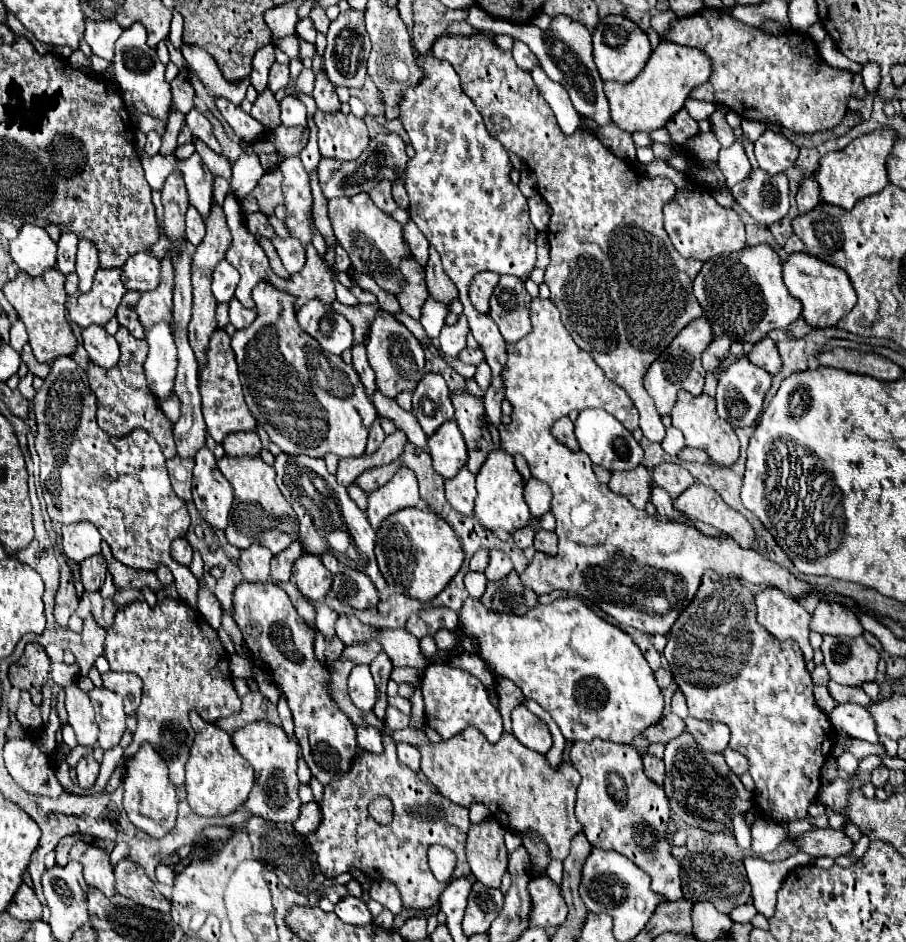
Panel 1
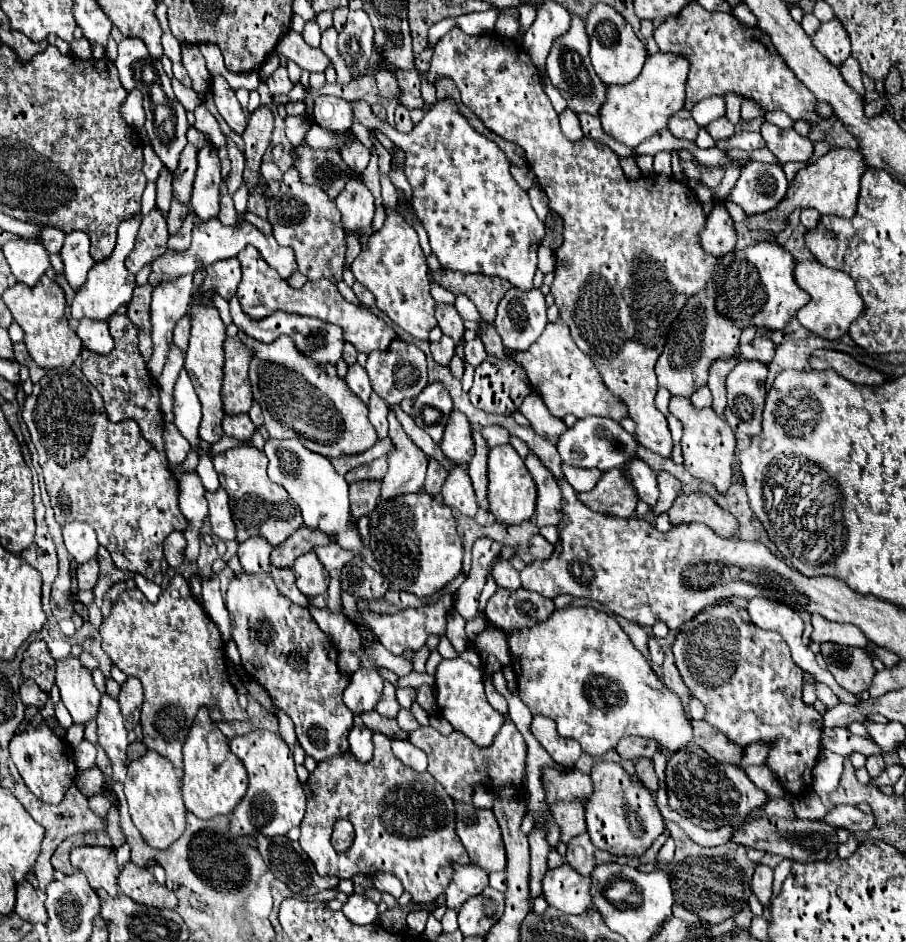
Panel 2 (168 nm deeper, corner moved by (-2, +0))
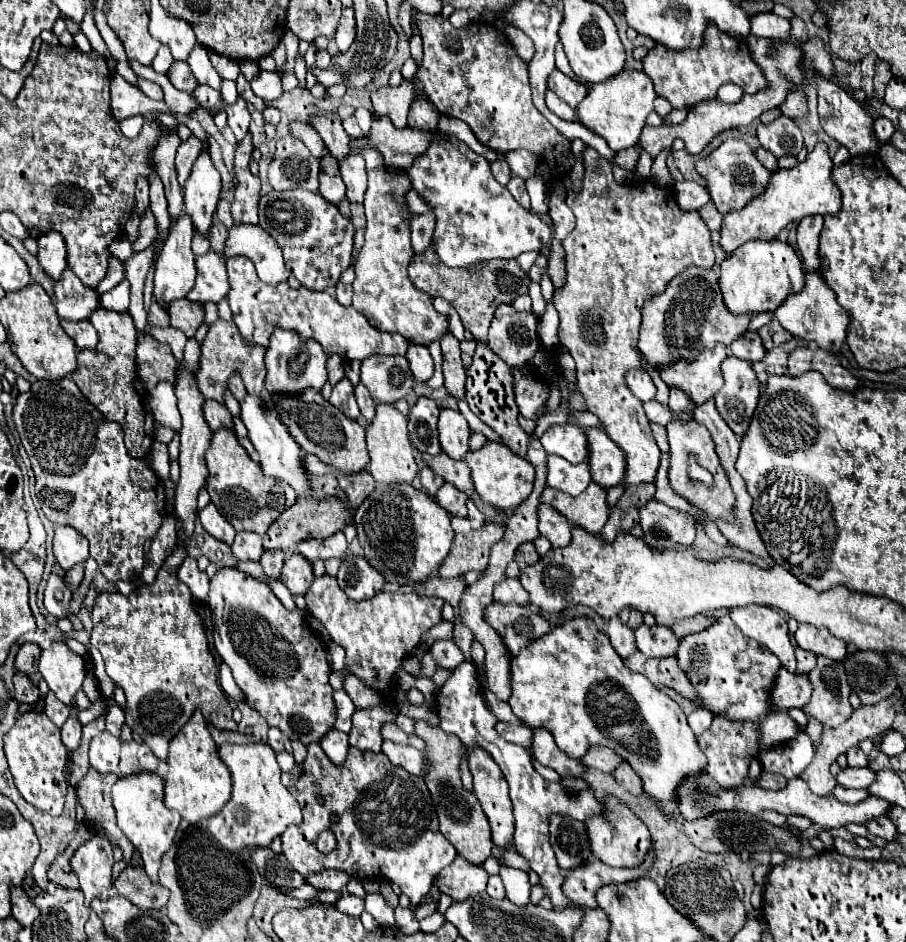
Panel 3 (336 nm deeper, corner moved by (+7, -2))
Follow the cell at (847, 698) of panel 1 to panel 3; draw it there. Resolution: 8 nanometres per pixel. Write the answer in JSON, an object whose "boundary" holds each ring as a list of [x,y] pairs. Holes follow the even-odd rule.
{"boundary":[[[781,667],[777,673],[777,681],[773,681],[773,693],[769,693],[769,705],[773,705],[773,711],[787,711],[793,707],[801,709],[811,697],[809,685],[811,683],[807,675],[799,677]]]}

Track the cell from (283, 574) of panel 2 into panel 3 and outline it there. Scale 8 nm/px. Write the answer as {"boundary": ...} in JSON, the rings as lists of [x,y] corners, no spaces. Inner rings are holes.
{"boundary":[[[275,549],[273,553],[265,551],[261,555],[261,565],[265,569],[265,573],[269,577],[279,577],[281,575],[281,567],[283,567],[283,561],[285,561],[285,551],[283,549]]]}

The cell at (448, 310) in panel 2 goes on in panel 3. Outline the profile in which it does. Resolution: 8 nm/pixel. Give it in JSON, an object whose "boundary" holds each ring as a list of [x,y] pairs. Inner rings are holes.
{"boundary":[[[445,335],[441,339],[443,349],[443,375],[445,375],[445,389],[455,399],[465,399],[465,379],[467,371],[461,363],[461,351],[459,341],[453,335]]]}

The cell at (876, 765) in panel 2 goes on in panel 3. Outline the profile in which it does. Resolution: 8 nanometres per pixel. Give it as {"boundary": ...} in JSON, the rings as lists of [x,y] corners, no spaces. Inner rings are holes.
{"boundary":[[[853,747],[847,751],[847,763],[849,767],[867,767],[867,757],[859,747]]]}

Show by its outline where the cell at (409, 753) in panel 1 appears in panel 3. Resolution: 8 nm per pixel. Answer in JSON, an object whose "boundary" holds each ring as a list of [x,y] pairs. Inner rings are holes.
{"boundary":[[[385,741],[383,743],[383,753],[389,757],[389,761],[393,765],[403,767],[407,773],[423,775],[423,757],[421,757],[421,751],[417,751],[415,747]]]}

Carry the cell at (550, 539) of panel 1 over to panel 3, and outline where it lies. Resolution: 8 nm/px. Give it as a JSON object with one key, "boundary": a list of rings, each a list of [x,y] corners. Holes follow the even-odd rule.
{"boundary":[[[523,543],[517,553],[515,553],[515,561],[519,563],[519,567],[527,567],[527,565],[535,565],[539,561],[539,555],[535,551],[535,545],[533,543]]]}

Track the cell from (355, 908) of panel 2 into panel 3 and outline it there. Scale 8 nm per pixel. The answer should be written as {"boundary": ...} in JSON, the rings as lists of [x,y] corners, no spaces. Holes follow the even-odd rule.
{"boundary":[[[341,895],[335,905],[341,913],[353,915],[353,917],[359,917],[363,913],[363,899],[355,897],[355,895]]]}

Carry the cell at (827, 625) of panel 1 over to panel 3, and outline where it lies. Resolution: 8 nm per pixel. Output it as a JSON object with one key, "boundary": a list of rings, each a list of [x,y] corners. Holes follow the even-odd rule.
{"boundary":[[[799,625],[799,629],[795,631],[795,641],[801,649],[815,655],[825,655],[829,659],[841,661],[847,655],[845,641],[833,637],[833,633],[829,633],[827,629],[817,629],[813,625]]]}

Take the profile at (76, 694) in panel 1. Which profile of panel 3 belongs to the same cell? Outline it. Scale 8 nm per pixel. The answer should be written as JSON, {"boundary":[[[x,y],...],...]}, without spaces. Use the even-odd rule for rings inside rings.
{"boundary":[[[53,641],[47,649],[43,649],[39,671],[49,689],[65,705],[73,705],[75,695],[85,679],[85,661],[73,653],[65,641]]]}

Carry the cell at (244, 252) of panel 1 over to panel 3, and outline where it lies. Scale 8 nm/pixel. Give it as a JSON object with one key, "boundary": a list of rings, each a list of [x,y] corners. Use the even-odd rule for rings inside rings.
{"boundary":[[[231,257],[227,259],[227,273],[229,273],[229,285],[231,285],[231,291],[227,293],[227,301],[229,301],[229,307],[231,307],[231,313],[233,313],[233,321],[241,333],[241,337],[247,341],[247,343],[257,343],[257,345],[263,345],[265,349],[269,347],[269,337],[271,333],[281,327],[281,329],[291,329],[291,331],[297,331],[297,335],[307,341],[307,339],[313,339],[317,341],[327,355],[339,355],[341,359],[357,359],[357,361],[363,361],[365,357],[371,357],[371,355],[403,355],[409,347],[409,341],[405,341],[405,337],[401,335],[391,335],[391,333],[383,333],[383,331],[377,331],[375,327],[369,325],[369,321],[353,307],[343,307],[335,297],[331,297],[329,293],[325,291],[311,291],[311,289],[305,289],[305,287],[299,287],[299,289],[291,289],[287,283],[279,283],[279,285],[267,285],[263,283],[259,277],[257,277],[257,271],[253,269],[253,263],[247,259],[247,257]]]}

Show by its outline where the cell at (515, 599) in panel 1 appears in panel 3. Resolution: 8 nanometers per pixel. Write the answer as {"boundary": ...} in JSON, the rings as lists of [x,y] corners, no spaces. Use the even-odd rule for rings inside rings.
{"boundary":[[[491,603],[485,609],[485,621],[501,635],[511,655],[551,631],[549,621],[543,619],[531,605]]]}

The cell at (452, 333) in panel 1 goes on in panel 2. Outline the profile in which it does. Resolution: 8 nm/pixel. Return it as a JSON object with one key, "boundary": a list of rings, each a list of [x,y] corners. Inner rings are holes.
{"boundary":[[[442,335],[440,341],[430,343],[430,351],[432,351],[436,363],[440,363],[440,365],[448,365],[448,361],[450,361],[452,355],[454,355],[454,349],[456,349],[456,343],[454,343],[454,339],[450,339],[448,335]]]}

